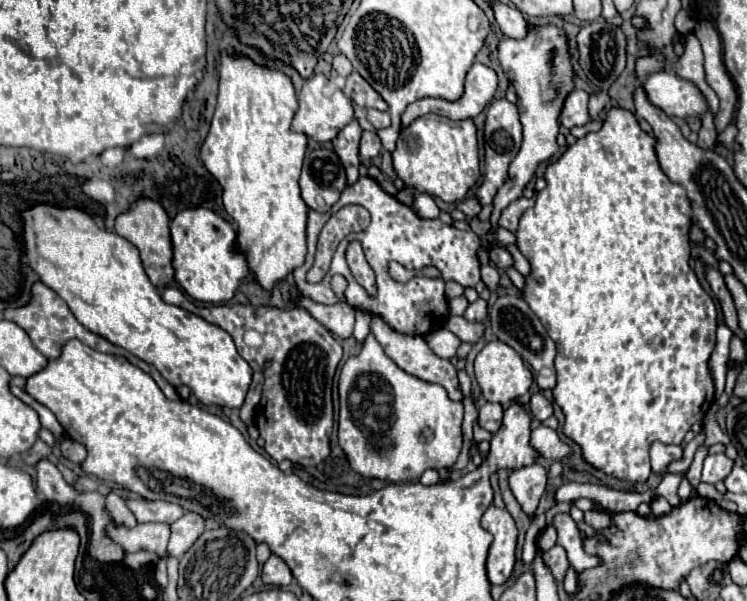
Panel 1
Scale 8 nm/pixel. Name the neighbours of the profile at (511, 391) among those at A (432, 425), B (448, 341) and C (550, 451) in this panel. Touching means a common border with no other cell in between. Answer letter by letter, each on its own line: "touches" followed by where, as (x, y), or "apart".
A: apart
B: apart
C: apart

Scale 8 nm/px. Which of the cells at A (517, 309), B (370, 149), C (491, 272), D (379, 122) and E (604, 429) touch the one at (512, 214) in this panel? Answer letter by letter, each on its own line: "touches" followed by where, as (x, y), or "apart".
A: apart
B: apart
C: apart
D: apart
E: touches (522, 214)

